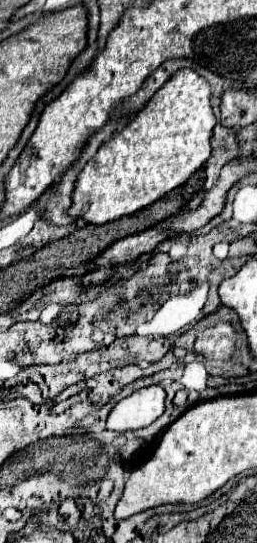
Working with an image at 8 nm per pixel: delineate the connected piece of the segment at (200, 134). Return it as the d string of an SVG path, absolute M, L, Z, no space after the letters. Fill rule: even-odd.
M178 69L166 83L160 87L154 97L144 105L144 109L110 141L104 141L96 155L84 165L78 175L76 189L72 195L72 217L82 217L86 223L104 225L108 221L132 215L142 207L154 203L162 195L170 193L182 185L196 169L200 169L210 157L210 137L216 125L212 107L210 107L210 85L192 69Z

